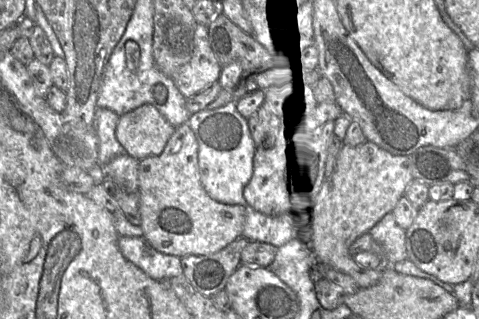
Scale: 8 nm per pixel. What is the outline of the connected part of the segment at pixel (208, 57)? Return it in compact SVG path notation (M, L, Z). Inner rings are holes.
M197 23L191 58L172 76L175 86L185 98L190 98L218 81L221 70L209 43L208 27Z

